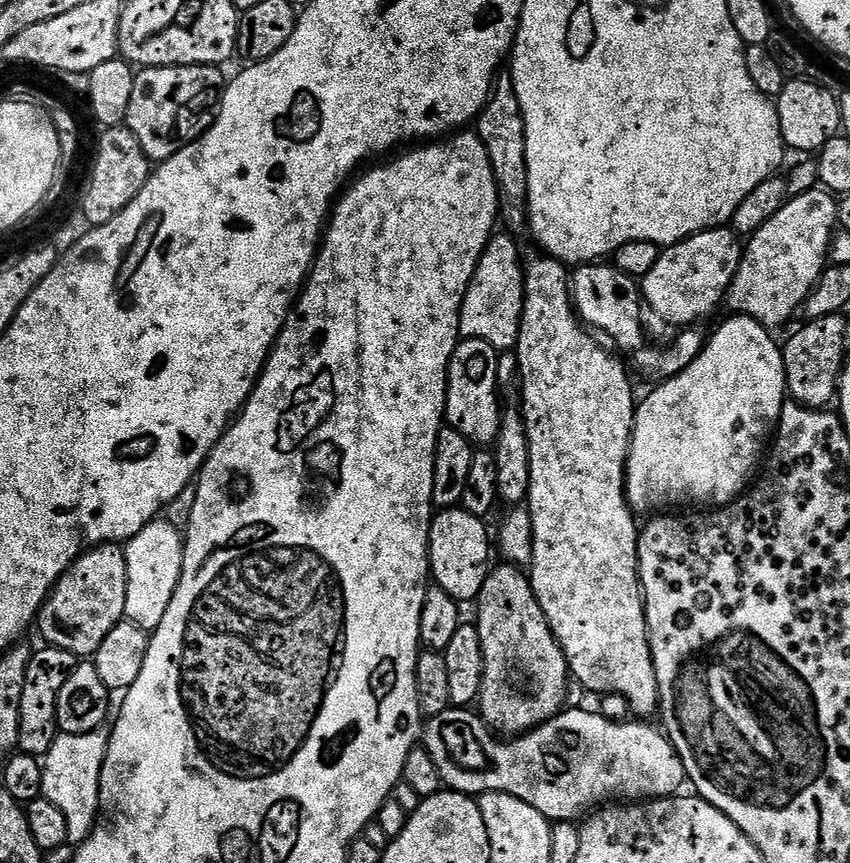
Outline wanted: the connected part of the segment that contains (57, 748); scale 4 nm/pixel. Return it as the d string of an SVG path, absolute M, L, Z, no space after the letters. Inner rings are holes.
M95 730L82 734L69 732L57 735L42 757L42 796L62 812L68 831L67 843L79 846L96 822L100 806L100 766L104 760L106 736Z

